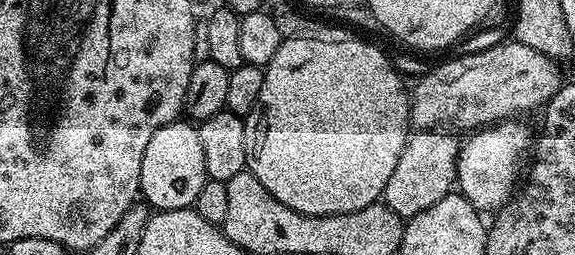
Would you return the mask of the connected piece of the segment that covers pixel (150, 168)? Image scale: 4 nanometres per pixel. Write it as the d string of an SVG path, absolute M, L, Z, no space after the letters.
M179 118L152 134L152 142L148 142L148 150L144 150L144 162L140 162L140 196L151 209L167 212L193 208L207 179L204 150L193 123Z

